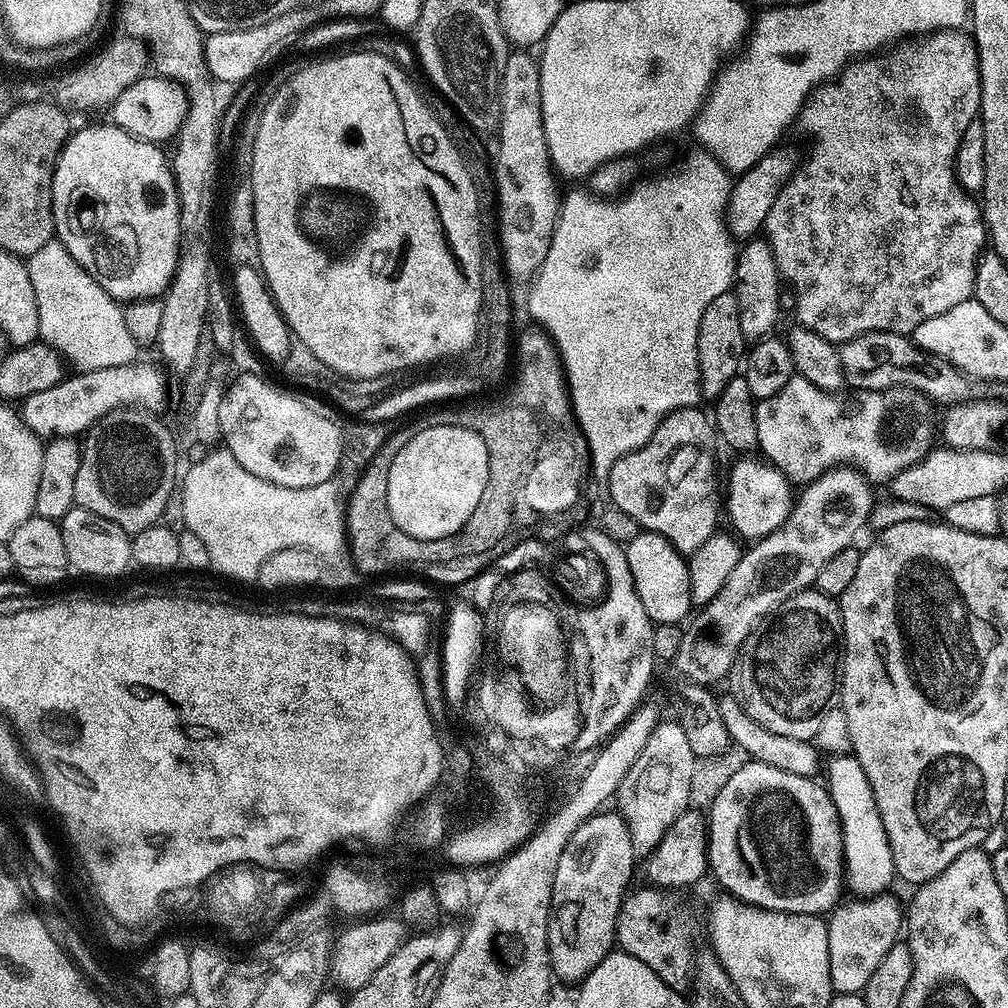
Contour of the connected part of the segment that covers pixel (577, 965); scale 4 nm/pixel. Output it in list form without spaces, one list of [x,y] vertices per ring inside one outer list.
[[[601,810],[596,815],[591,816],[585,824],[578,826],[578,830],[574,830],[574,838],[570,838],[570,842],[562,850],[562,858],[558,858],[558,870],[554,874],[554,886],[552,887],[552,910],[548,917],[548,961],[552,964],[552,974],[557,981],[565,980],[566,983],[575,985],[582,982],[590,974],[590,970],[594,970],[594,966],[598,966],[598,962],[602,962],[602,958],[606,958],[609,952],[613,951],[616,944],[616,919],[620,913],[620,904],[623,902],[626,893],[629,891],[628,883],[632,880],[632,867],[638,863],[636,851],[632,849],[630,842],[630,830],[626,826],[626,822],[621,818],[619,811]]]

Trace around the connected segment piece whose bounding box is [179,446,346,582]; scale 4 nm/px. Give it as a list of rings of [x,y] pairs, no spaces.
[[[223,446],[213,447],[206,454],[202,462],[191,465],[187,469],[189,472],[182,476],[182,487],[179,489],[182,498],[182,510],[184,511],[184,527],[189,532],[198,534],[199,540],[206,545],[206,554],[210,554],[210,565],[213,569],[217,568],[224,576],[229,576],[232,580],[249,580],[255,581],[258,570],[262,566],[262,562],[266,562],[266,558],[270,558],[270,554],[274,554],[278,550],[286,550],[287,548],[308,548],[314,553],[320,550],[333,548],[339,541],[346,538],[346,525],[344,522],[345,505],[342,503],[342,492],[332,480],[322,482],[318,486],[306,486],[305,488],[291,488],[290,486],[278,486],[274,482],[266,482],[262,478],[258,478],[258,474],[250,474],[250,470],[246,470],[246,466],[242,466],[242,462],[238,462],[238,458],[234,458],[234,454],[230,454],[228,449]]]

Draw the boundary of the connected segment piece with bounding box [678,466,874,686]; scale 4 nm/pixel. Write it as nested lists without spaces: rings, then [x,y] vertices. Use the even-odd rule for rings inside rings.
[[[847,466],[831,468],[816,480],[803,485],[801,492],[804,493],[795,497],[786,522],[782,522],[782,526],[778,526],[778,530],[774,530],[769,536],[761,536],[751,546],[745,547],[741,551],[738,566],[734,566],[734,570],[730,570],[730,578],[726,578],[726,586],[722,586],[716,597],[709,604],[703,605],[683,625],[682,646],[678,646],[678,665],[680,664],[680,672],[684,678],[694,684],[712,686],[715,680],[723,681],[727,677],[748,633],[753,632],[756,625],[779,604],[786,602],[786,598],[811,589],[822,566],[826,566],[826,562],[830,562],[834,554],[838,554],[843,548],[853,547],[855,540],[852,539],[859,534],[860,527],[868,524],[868,515],[872,512],[874,497],[871,487],[873,485],[868,477]]]

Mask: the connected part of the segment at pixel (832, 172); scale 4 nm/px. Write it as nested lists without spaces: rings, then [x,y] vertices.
[[[932,30],[919,38],[905,39],[879,54],[853,59],[838,76],[819,85],[800,109],[798,124],[812,139],[812,149],[800,169],[797,167],[781,185],[765,218],[763,231],[772,247],[781,281],[787,287],[789,284],[796,295],[796,316],[800,319],[797,321],[837,346],[867,332],[911,334],[926,318],[934,318],[934,314],[942,314],[958,306],[958,302],[973,299],[976,265],[986,248],[986,225],[977,197],[956,180],[956,151],[966,126],[977,119],[980,110],[980,56],[976,52],[976,41],[967,31],[960,31],[964,30]]]

